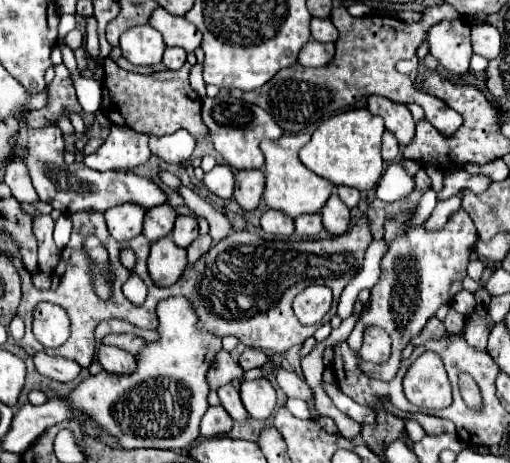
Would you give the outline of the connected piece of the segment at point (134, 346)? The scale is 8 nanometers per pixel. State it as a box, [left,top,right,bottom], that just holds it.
[103,334,145,356]

